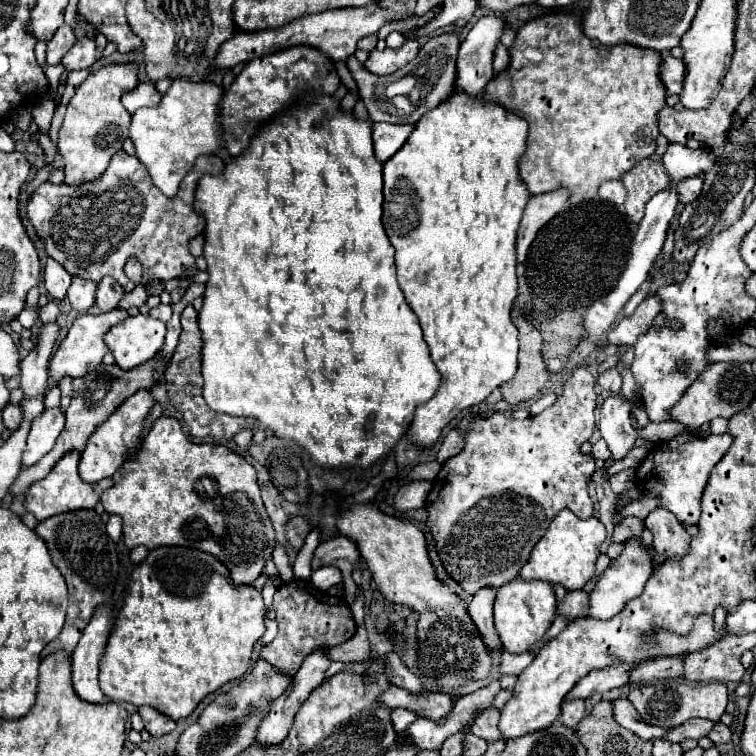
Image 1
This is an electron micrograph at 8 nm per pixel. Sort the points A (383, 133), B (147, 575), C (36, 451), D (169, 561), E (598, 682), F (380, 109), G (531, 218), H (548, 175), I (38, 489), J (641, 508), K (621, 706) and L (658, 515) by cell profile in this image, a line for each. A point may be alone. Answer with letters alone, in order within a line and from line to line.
A
B D
C
E
F
G
H
I
J
K
L

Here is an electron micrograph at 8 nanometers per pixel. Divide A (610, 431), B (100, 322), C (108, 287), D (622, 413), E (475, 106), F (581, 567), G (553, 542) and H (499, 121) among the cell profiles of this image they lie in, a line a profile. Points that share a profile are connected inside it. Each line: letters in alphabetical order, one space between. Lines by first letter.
A D
B
C
E H
F G

